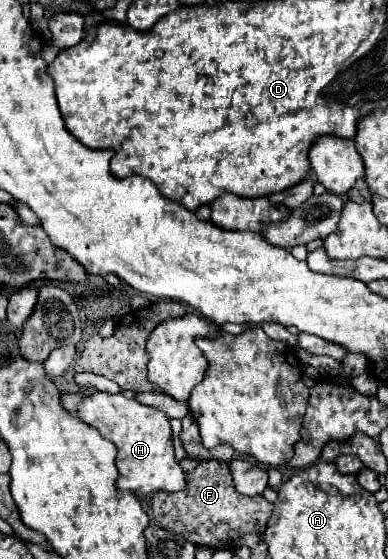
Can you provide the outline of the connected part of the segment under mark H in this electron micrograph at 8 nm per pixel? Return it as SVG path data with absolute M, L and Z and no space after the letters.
M96 391L88 395L80 405L76 417L84 421L86 425L92 425L100 431L100 435L108 441L112 441L118 449L116 455L116 467L118 467L118 489L128 489L132 493L156 493L156 491L168 491L176 493L186 487L184 471L178 465L178 459L174 455L172 447L172 429L168 423L168 417L152 407L146 407L138 403L136 399L128 399L126 395L112 395Z

